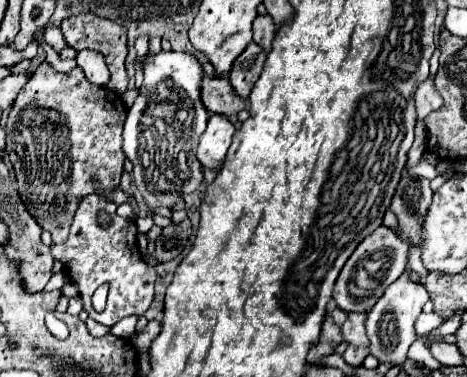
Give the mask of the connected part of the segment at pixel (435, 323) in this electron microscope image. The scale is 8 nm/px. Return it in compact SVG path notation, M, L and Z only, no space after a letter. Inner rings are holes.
M422 312L420 316L418 316L418 320L416 320L416 332L418 332L418 336L428 336L432 330L436 330L436 328L440 328L444 324L444 318L442 316L438 316L436 312L432 312L432 314L426 314L426 312Z

